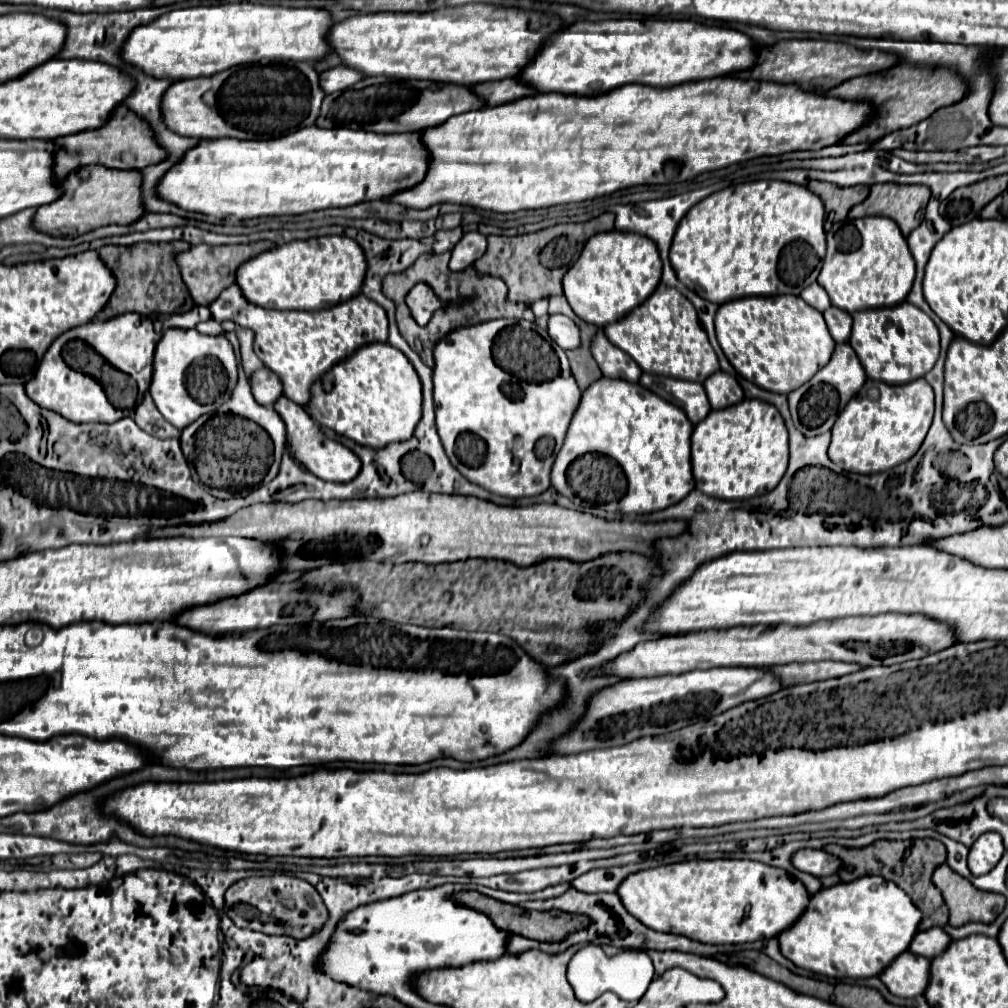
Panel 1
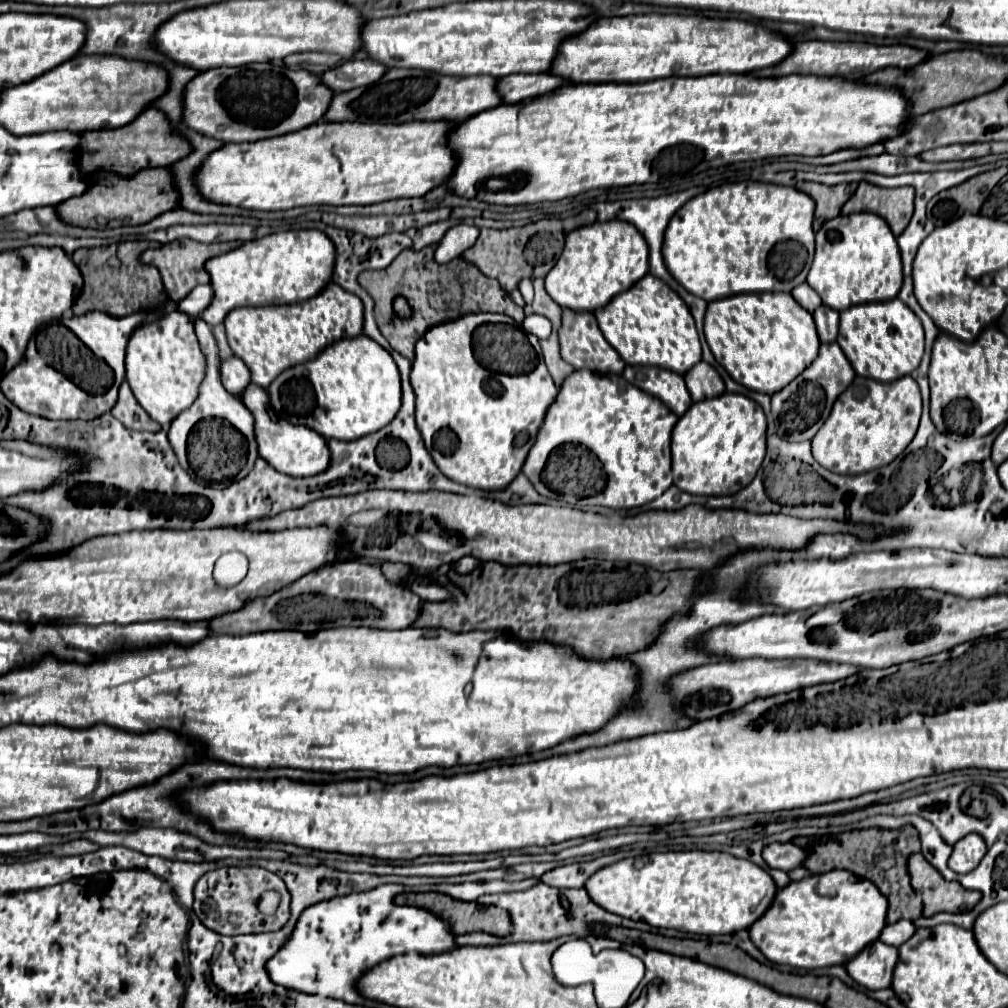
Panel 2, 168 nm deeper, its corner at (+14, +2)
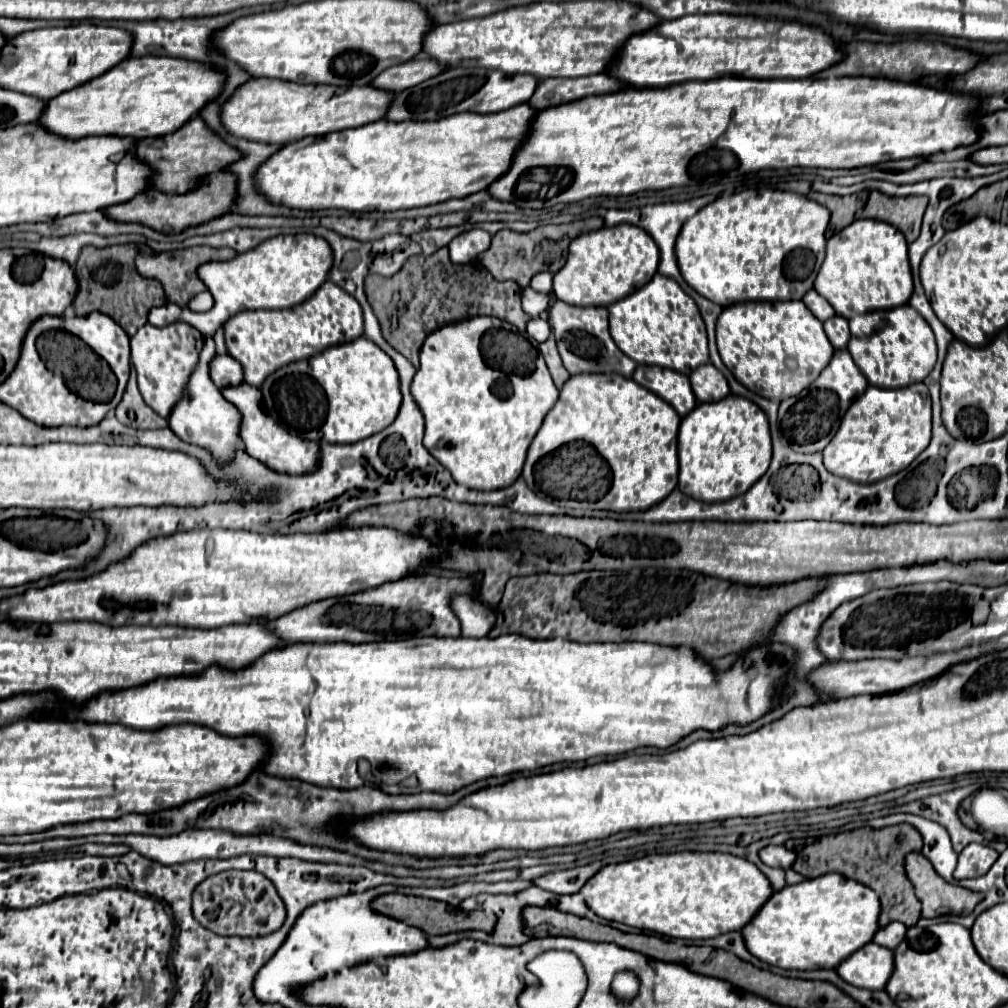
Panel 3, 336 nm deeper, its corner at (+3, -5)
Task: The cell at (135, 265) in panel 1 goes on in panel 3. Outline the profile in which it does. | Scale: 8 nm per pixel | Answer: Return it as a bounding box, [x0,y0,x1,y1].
[72,243,160,337]

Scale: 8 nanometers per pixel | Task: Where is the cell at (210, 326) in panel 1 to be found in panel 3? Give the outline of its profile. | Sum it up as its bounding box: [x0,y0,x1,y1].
[168,339,242,459]

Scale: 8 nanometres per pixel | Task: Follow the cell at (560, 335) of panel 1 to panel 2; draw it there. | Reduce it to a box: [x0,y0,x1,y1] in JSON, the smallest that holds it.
[523,314,553,340]

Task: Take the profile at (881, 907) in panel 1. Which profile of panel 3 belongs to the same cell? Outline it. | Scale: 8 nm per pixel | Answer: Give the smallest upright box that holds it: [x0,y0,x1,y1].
[740,873,880,969]

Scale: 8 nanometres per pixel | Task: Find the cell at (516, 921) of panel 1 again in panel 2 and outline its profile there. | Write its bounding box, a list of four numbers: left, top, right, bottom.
[395,892,513,936]

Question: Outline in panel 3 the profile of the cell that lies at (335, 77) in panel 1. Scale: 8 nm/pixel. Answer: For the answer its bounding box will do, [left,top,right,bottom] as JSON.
[372,57,446,93]

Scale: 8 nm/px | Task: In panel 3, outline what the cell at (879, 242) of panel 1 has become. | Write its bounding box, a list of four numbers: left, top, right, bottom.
[814,219,912,317]

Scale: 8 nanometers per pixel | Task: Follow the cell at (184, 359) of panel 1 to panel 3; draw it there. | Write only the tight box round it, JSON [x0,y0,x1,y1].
[130,321,204,417]

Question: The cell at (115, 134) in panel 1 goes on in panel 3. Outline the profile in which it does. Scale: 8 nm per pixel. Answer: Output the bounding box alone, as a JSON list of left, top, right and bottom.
[136,117,242,193]

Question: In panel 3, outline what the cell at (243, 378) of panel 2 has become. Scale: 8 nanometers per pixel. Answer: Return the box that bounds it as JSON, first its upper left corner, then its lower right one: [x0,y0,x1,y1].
[210,355,242,387]

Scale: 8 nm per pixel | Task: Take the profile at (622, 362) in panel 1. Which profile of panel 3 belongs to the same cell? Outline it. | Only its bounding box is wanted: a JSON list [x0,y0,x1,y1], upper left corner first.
[548,301,636,377]

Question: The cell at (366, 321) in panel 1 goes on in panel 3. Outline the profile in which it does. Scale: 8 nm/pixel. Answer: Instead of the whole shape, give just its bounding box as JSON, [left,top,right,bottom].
[224,281,362,387]

